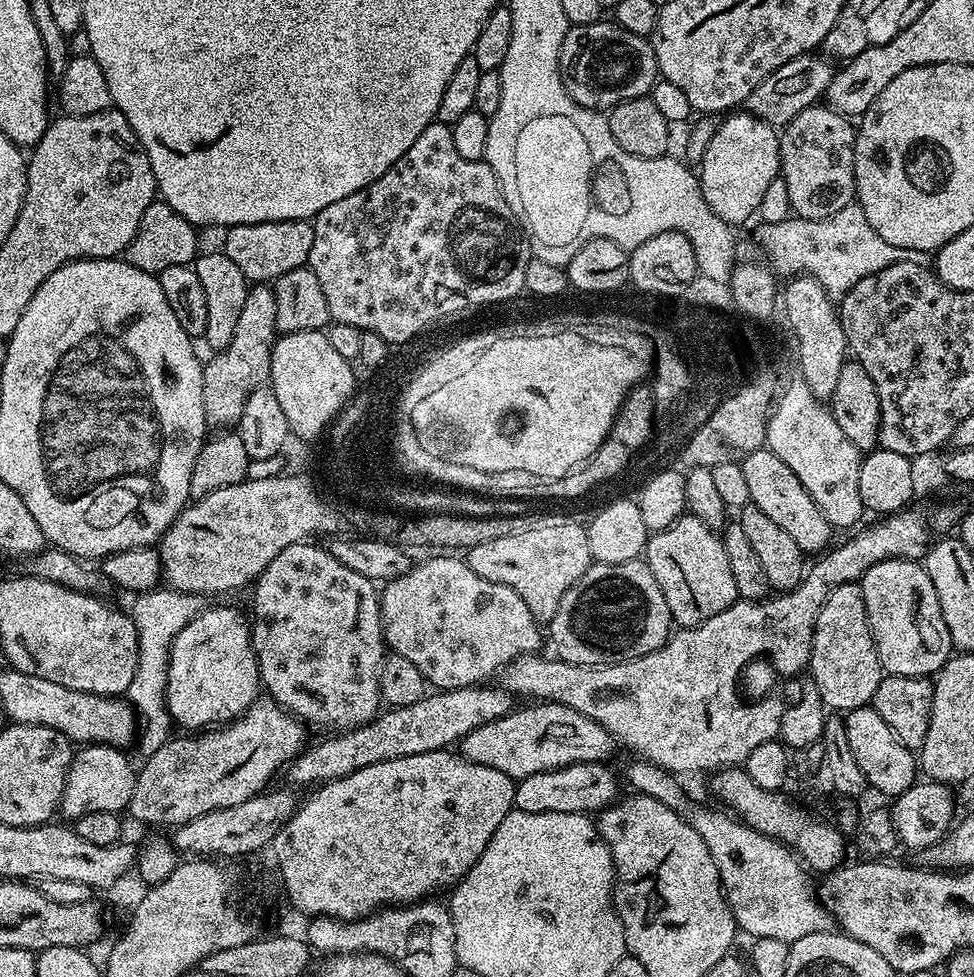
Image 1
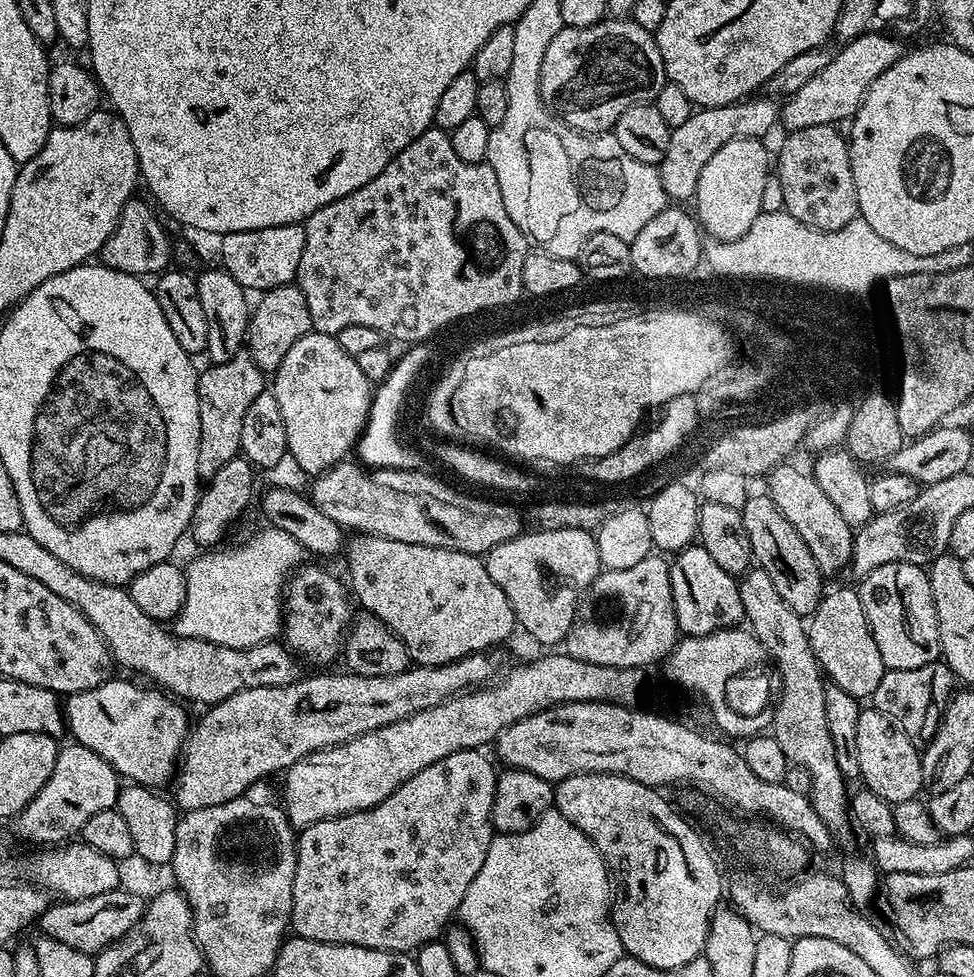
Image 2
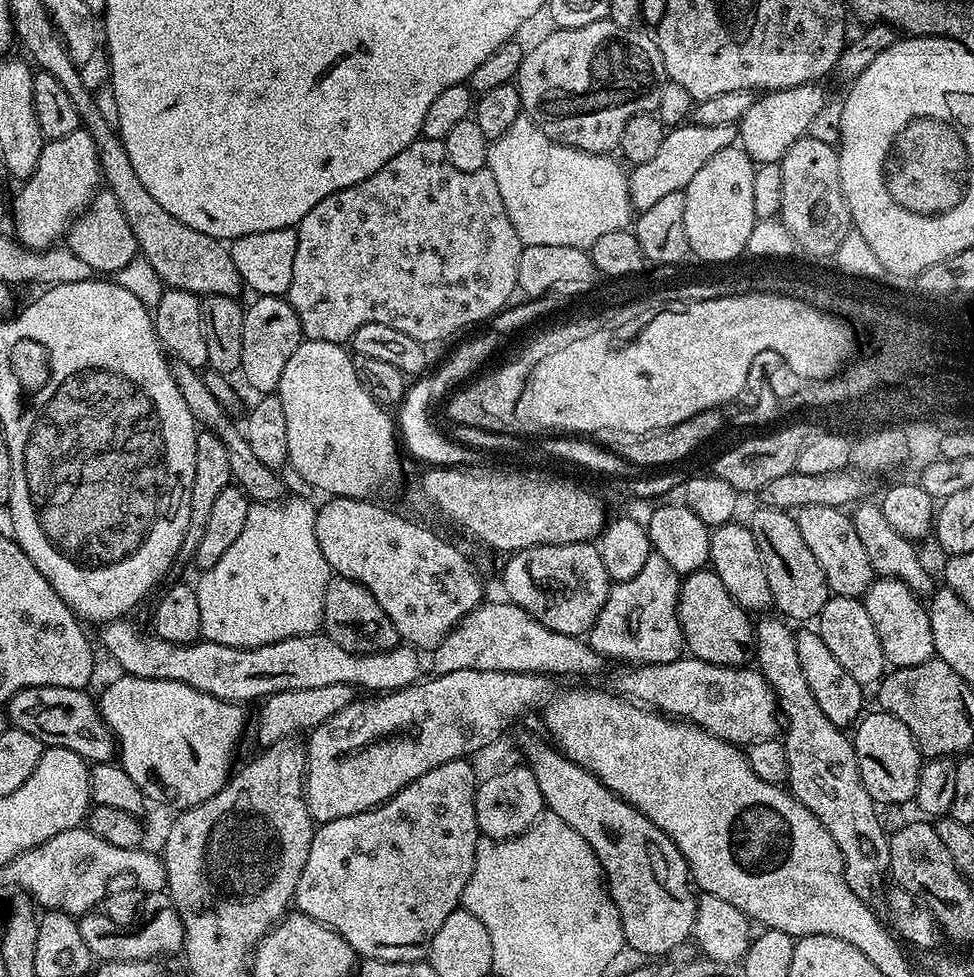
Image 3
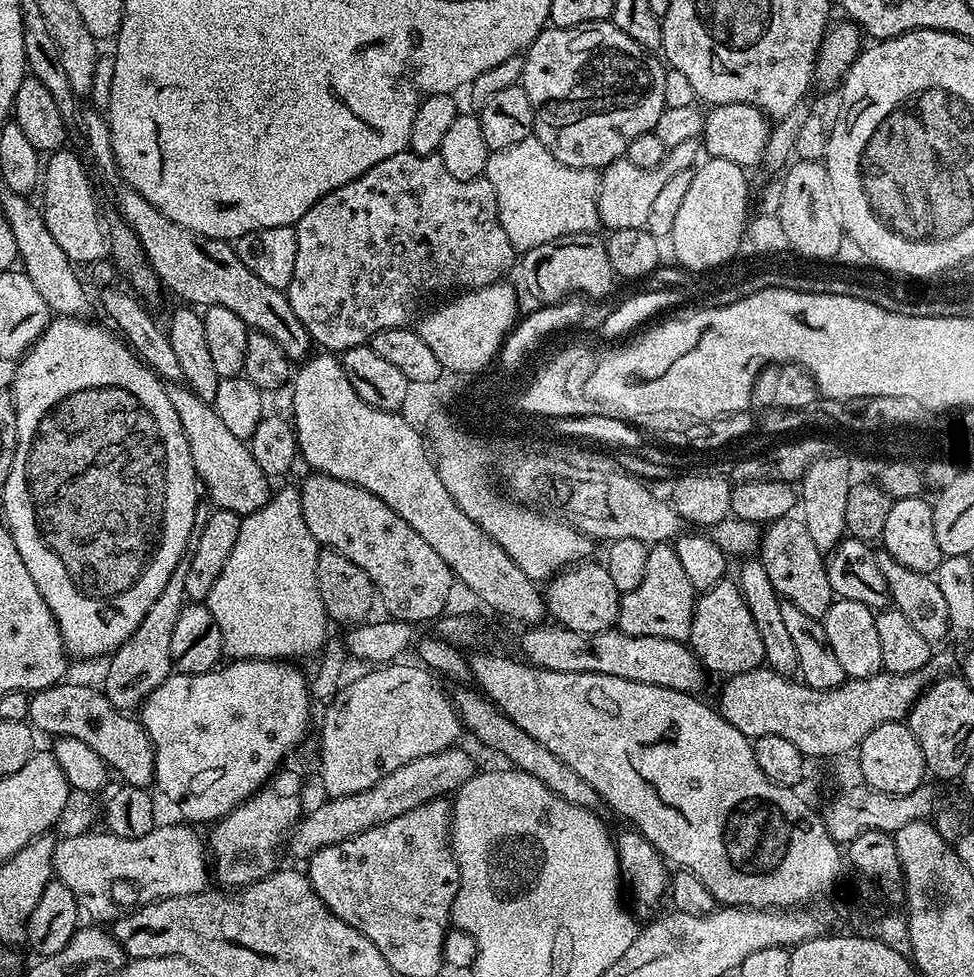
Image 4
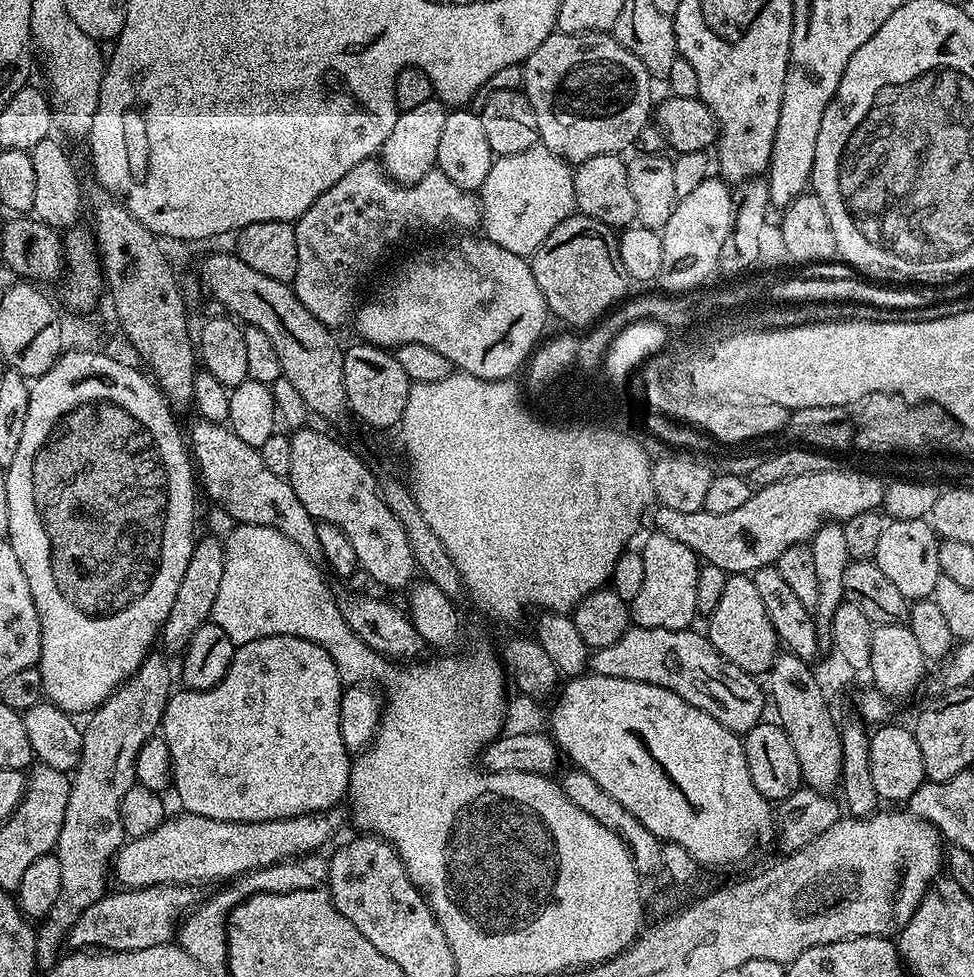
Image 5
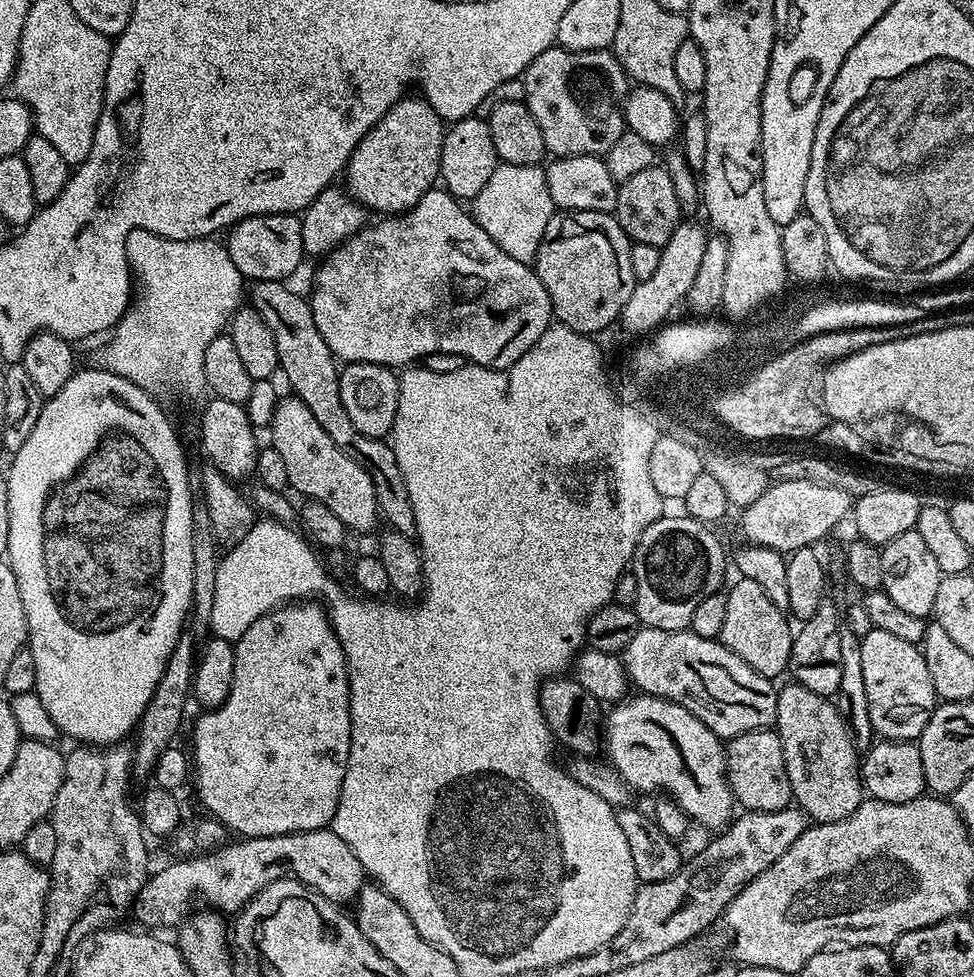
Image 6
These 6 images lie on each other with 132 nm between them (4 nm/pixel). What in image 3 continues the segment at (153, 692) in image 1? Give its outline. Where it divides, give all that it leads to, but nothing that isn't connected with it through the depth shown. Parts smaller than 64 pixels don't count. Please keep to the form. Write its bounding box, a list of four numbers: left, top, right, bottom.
[194,496,334,648]

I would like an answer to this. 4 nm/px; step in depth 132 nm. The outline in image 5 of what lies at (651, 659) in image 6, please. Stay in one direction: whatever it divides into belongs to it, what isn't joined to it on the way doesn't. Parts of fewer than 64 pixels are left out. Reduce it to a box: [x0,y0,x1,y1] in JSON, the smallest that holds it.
[590,627,766,734]

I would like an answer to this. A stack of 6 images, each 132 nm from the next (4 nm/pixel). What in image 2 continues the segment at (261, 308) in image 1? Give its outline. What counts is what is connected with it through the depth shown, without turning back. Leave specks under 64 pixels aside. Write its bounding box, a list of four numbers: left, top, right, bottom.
[198,354,266,482]

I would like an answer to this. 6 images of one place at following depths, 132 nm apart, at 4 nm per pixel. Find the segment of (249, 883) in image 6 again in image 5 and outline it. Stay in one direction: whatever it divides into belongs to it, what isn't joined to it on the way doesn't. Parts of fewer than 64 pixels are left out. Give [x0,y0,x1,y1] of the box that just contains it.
[68,884,197,952]

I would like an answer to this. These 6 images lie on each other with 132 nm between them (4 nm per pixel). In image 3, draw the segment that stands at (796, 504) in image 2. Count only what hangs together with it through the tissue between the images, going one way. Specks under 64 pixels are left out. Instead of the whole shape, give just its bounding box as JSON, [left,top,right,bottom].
[794,506,874,598]

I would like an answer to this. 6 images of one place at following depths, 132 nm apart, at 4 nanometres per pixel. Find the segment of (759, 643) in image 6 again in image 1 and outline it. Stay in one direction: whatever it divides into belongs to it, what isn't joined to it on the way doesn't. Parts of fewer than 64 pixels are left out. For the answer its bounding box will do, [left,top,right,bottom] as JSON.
[642,514,738,628]

